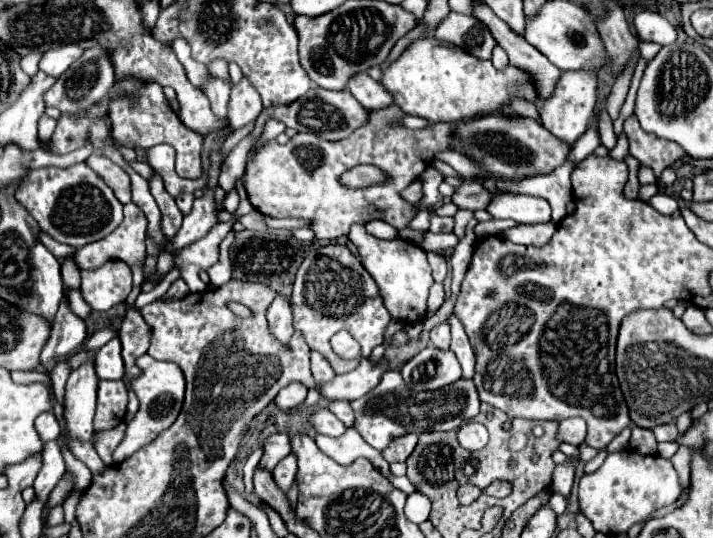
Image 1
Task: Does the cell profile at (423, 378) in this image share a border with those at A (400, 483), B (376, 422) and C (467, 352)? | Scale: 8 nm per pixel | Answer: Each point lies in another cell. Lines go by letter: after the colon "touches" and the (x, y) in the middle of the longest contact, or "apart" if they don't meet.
A: apart
B: touches (424, 390)
C: touches (457, 360)

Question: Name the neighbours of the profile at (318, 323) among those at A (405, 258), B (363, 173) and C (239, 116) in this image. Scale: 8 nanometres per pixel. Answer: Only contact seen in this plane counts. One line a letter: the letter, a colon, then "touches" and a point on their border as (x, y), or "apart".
A: touches (375, 284)
B: apart
C: apart

